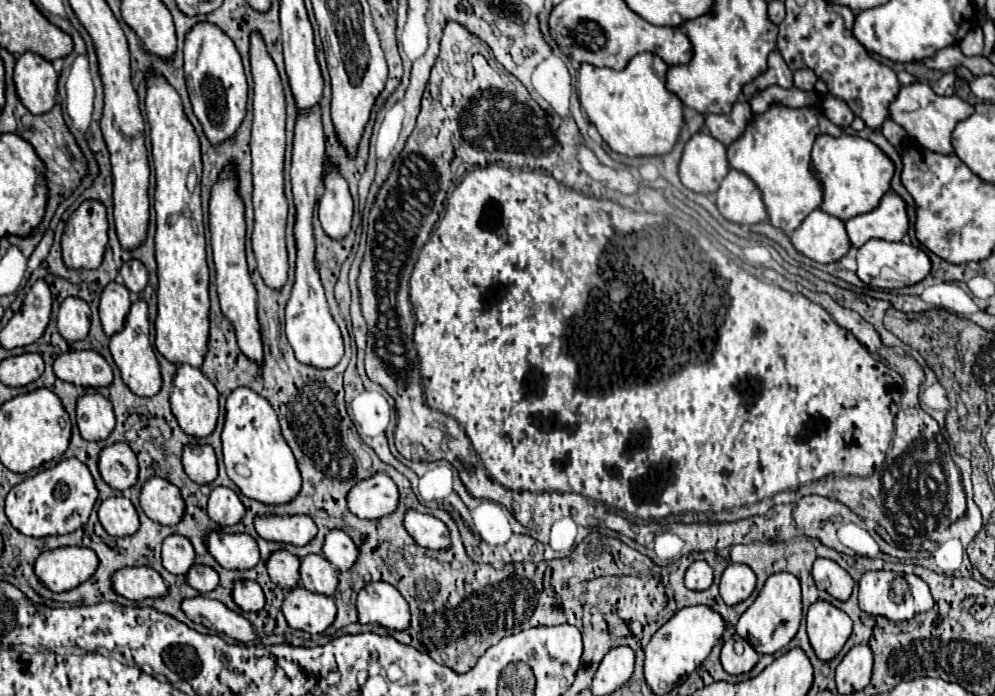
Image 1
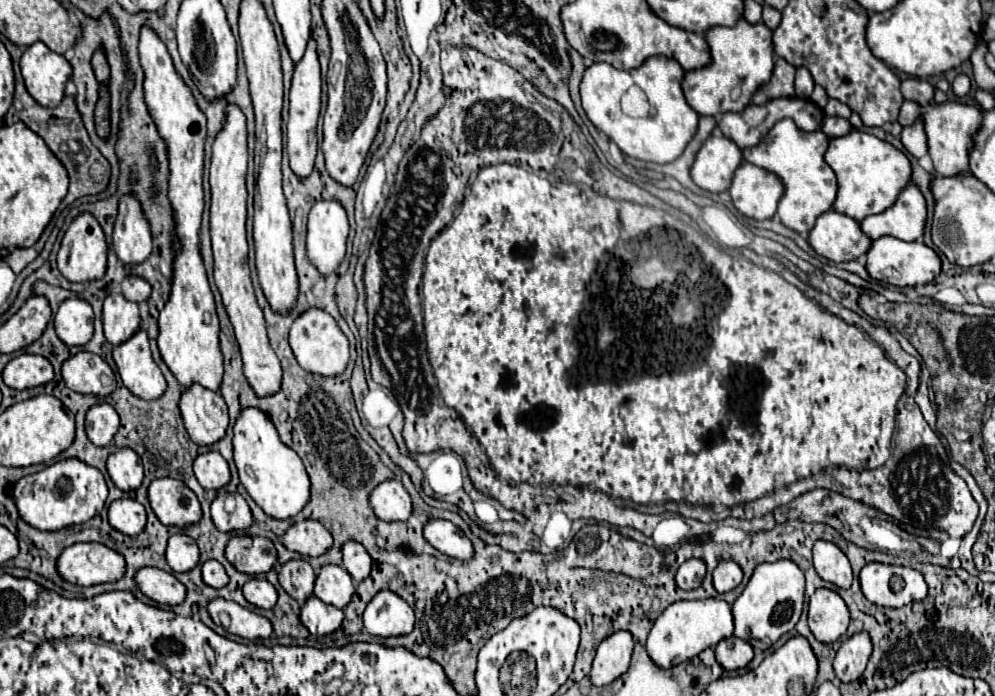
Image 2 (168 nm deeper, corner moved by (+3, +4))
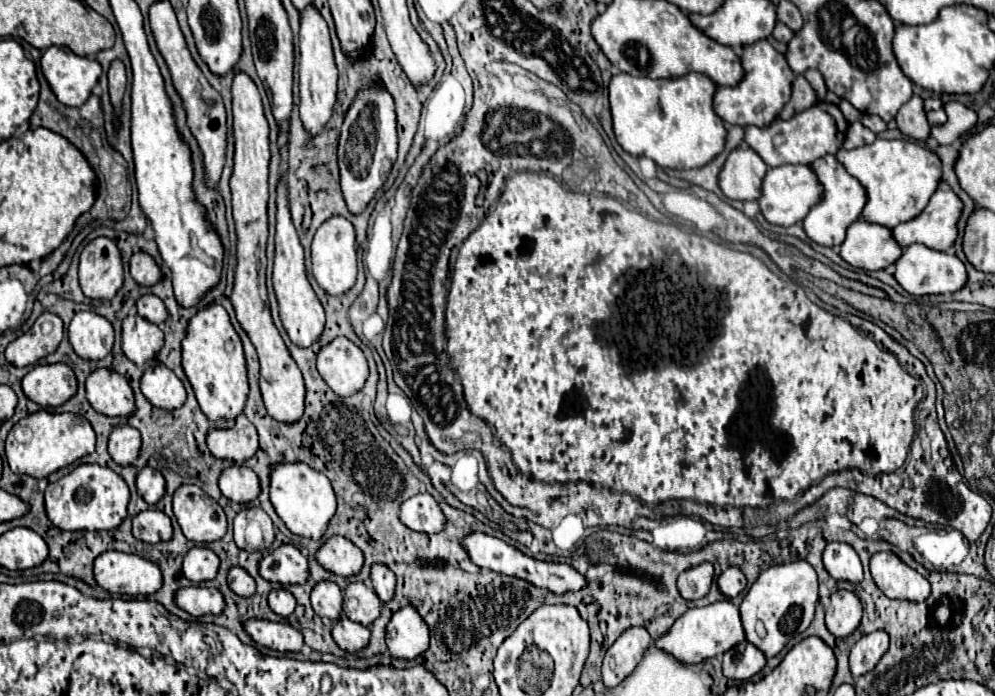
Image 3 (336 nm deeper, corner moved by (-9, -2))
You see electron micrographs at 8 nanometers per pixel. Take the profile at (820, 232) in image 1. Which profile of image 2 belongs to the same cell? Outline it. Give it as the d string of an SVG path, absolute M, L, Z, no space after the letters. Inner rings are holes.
M835 211L817 217L807 241L817 255L835 263L857 259L871 245L871 239L859 229L859 221Z

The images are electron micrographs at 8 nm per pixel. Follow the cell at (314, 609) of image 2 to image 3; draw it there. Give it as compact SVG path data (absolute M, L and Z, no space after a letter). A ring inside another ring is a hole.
M341 617L335 625L333 625L333 639L335 643L349 653L357 653L363 647L369 645L371 639L371 631L367 627L363 627L361 623L351 621L349 617Z

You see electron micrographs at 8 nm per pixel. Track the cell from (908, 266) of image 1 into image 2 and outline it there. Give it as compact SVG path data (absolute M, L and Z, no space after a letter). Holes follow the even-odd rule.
M879 237L871 241L865 267L867 267L867 273L877 281L883 281L895 287L907 287L907 285L915 287L915 285L925 285L931 279L935 279L941 271L941 261L939 261L939 255L921 241L907 243L895 237Z

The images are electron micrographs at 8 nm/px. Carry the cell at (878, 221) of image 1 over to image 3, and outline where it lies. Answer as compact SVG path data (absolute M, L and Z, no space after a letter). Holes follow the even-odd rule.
M941 187L941 189L935 191L929 205L925 207L925 211L919 217L915 217L915 219L911 219L907 223L901 223L901 225L897 225L893 229L893 237L897 239L897 243L903 249L913 245L913 243L923 243L923 245L927 245L927 247L931 247L935 251L947 251L947 249L953 247L953 243L955 243L955 239L959 235L957 221L961 217L961 211L963 211L963 201L955 195L955 191L949 189L949 187Z

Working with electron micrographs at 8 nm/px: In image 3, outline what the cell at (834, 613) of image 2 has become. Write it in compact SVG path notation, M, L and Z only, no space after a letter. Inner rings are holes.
M835 591L831 595L831 603L827 607L825 613L825 623L827 629L835 635L835 637L849 637L861 621L861 603L859 597L851 591Z

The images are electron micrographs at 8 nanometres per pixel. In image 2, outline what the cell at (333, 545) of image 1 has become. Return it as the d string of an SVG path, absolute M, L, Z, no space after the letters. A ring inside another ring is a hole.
M357 541L343 543L341 555L343 555L343 567L349 571L349 575L355 581L361 581L369 575L373 561L361 543L357 543Z

